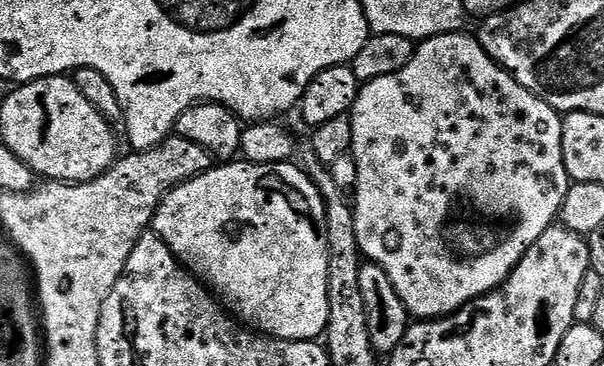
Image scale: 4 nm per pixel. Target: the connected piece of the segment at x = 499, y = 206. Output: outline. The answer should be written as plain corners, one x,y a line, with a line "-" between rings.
465,33
436,35
432,39
423,40
423,42
417,46
414,57
410,61
410,65
406,65
406,69
398,69
398,73
390,73
390,77
378,77
378,81
370,81
369,83
363,84
356,98
356,104
352,106
350,112
352,121
352,150
350,154
353,161
356,162
356,168
358,169
358,181
356,182
354,192
354,210
356,213
354,225
358,229
358,245
360,246
361,256
363,256
367,262
376,263
381,267
386,273
386,277
390,277
390,281
394,285
398,297
402,297
402,301
406,305
409,316
415,317
420,321
441,319
443,315
452,315
459,307
464,307
467,303
474,302
478,297
488,295
495,287
503,285
508,279
508,275
518,265
518,261
522,261
526,249
530,249
530,245
534,245
534,241
538,241
538,237
542,237
542,233
546,233
546,229
557,222
560,210
564,204
564,198
570,186
570,180
566,173
566,161
562,157
562,125
564,124
564,120
561,112
555,111
550,105
546,105
546,101
542,101
534,93
522,89
522,85
518,85
518,81
514,81
512,74
510,74
509,71
503,71
486,53
486,49
482,49
479,38
477,38
475,34
464,34

